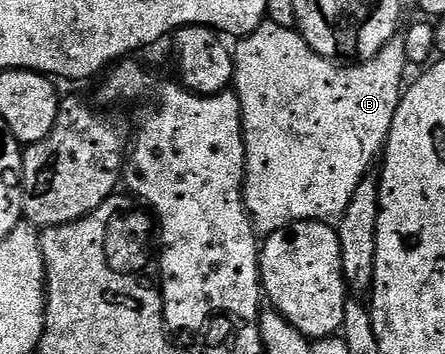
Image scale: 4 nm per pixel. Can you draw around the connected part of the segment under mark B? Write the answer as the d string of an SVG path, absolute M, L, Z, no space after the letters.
M271 22L258 25L249 36L243 37L235 45L234 59L236 74L234 77L234 91L240 100L240 113L244 127L244 205L252 226L261 237L267 238L287 224L296 224L299 220L323 220L325 222L339 222L346 214L346 206L350 206L350 198L354 198L354 190L358 190L365 176L373 171L372 163L377 163L388 142L388 135L394 122L394 114L400 105L402 89L405 87L404 71L410 68L406 58L406 46L403 35L398 34L382 49L373 60L353 63L351 66L341 66L328 60L325 56L317 56L312 47L306 43L296 28L283 28Z

